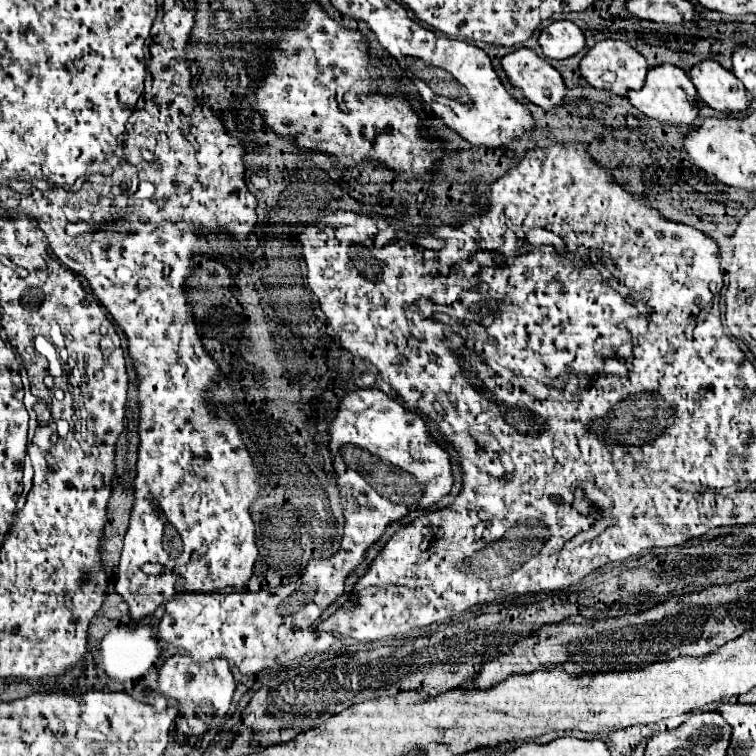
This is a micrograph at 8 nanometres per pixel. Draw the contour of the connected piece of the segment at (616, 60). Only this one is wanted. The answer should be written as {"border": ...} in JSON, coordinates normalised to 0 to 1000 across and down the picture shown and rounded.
{"border":[[[792,53],[787,61],[776,66],[766,85],[769,101],[790,119],[806,119],[816,127],[827,127],[832,116],[845,119],[853,108],[853,98],[858,93],[853,77],[827,53]]]}

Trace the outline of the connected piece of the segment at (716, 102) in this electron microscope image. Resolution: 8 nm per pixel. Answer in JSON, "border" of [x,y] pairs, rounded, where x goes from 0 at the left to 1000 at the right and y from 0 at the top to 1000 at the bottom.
{"border":[[[933,77],[909,98],[922,116],[922,127],[940,143],[954,148],[980,148],[988,143],[991,130],[985,114],[948,79]]]}

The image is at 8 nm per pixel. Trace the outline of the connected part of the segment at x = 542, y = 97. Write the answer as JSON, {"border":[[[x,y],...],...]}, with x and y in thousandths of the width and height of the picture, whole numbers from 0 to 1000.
{"border":[[[684,63],[663,77],[663,87],[673,108],[692,122],[692,127],[726,146],[745,135],[747,111],[742,98],[702,63]]]}

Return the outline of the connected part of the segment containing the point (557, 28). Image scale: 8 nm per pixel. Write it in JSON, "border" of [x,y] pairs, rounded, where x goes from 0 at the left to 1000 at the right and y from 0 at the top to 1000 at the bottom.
{"border":[[[737,26],[716,40],[713,61],[718,63],[718,71],[724,77],[745,79],[771,66],[774,48],[761,29]]]}

